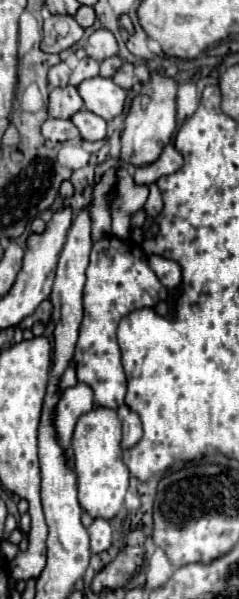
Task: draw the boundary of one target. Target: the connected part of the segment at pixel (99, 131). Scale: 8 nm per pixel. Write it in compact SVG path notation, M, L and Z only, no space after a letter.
M80 109L72 117L72 123L80 129L80 135L86 141L100 141L106 137L106 121L88 109Z

